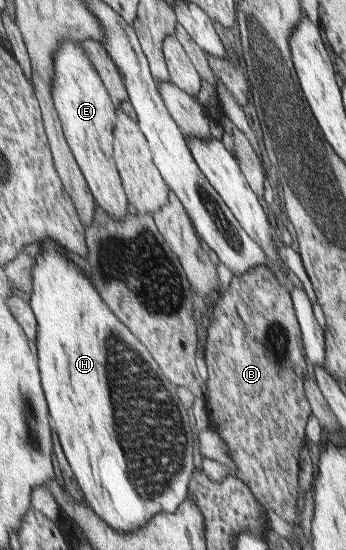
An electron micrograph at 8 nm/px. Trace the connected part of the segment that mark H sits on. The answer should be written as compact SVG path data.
M51 240L41 244L41 246L43 247L43 254L37 258L37 264L33 268L34 289L30 296L30 305L38 320L37 352L39 368L41 370L44 392L47 394L51 426L55 430L56 442L57 445L64 449L75 472L75 478L77 478L79 486L83 488L87 504L111 528L123 533L133 532L137 528L142 527L155 514L159 514L159 512L173 514L177 510L177 506L187 498L189 482L195 471L192 462L194 426L190 423L187 411L181 405L181 401L173 398L173 394L177 394L177 388L163 376L147 348L131 334L131 331L125 324L119 322L118 314L105 302L101 292L99 292L99 288L91 280L91 276L87 276L83 270L61 253L61 249L67 251L61 244Z

